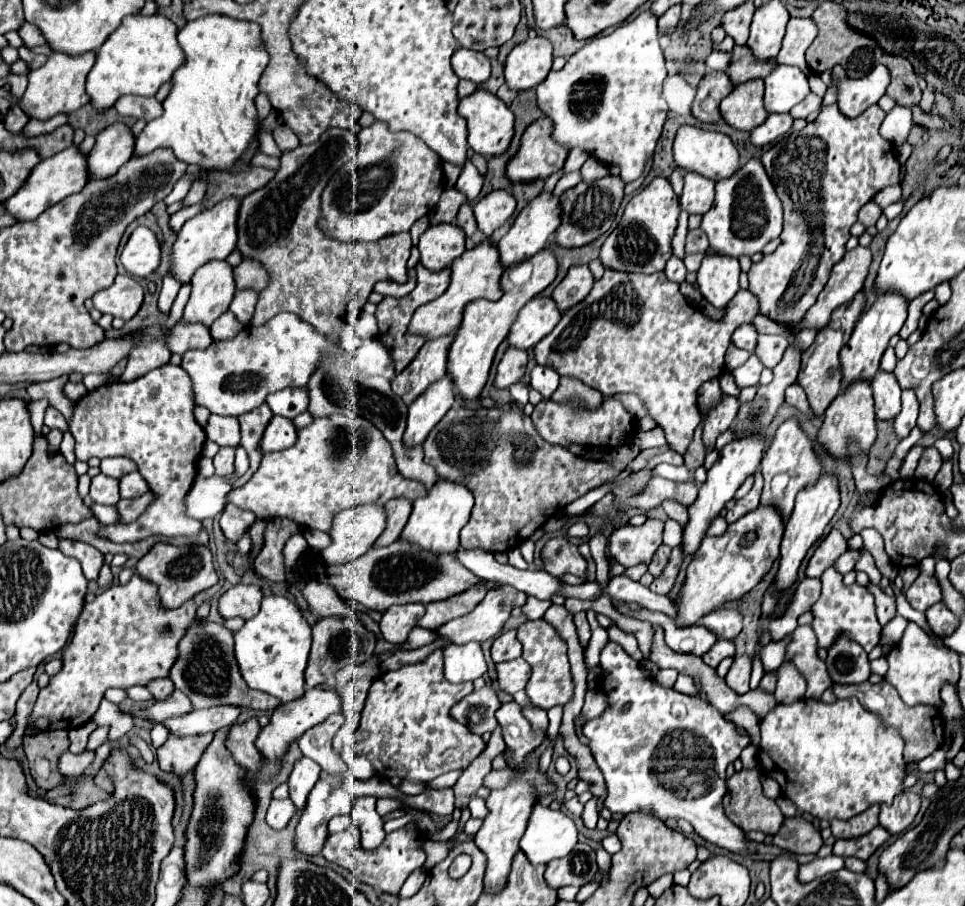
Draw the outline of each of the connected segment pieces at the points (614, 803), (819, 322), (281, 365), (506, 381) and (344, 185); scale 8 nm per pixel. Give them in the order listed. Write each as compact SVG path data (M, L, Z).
M607 641L607 645L601 649L599 667L599 689L607 695L609 705L599 717L589 719L583 725L583 735L589 739L591 755L605 777L605 785L609 791L605 807L611 813L623 815L641 811L661 821L685 819L693 825L699 837L719 847L725 847L733 853L759 851L761 854L783 855L785 851L775 845L747 843L743 839L745 833L741 829L735 829L735 825L727 821L721 809L721 795L727 793L725 769L751 743L751 737L739 733L733 723L725 721L721 713L705 697L689 697L675 689L661 687L653 677L641 671L641 663L631 659L619 643Z
M859 245L853 251L847 251L845 257L831 269L827 289L823 289L819 301L811 307L811 313L807 313L807 321L803 321L803 327L823 329L833 309L851 301L857 295L857 291L863 287L869 265L871 265L869 247Z
M279 313L267 325L245 327L237 337L215 341L205 351L191 351L183 355L181 367L189 373L193 385L193 403L207 407L217 415L239 417L259 407L269 393L287 387L305 387L323 351L339 357L329 337L311 329L293 313Z
M507 349L499 367L497 367L497 377L495 377L495 387L497 389L507 389L513 383L517 383L523 373L525 373L525 365L527 365L527 351L521 349Z
M375 121L371 127L361 129L359 133L359 153L353 161L345 163L327 183L321 193L321 217L319 229L329 237L341 243L371 243L387 235L409 231L411 225L429 215L437 205L443 191L443 167L435 151L431 151L423 139L413 133L391 133L387 125Z

